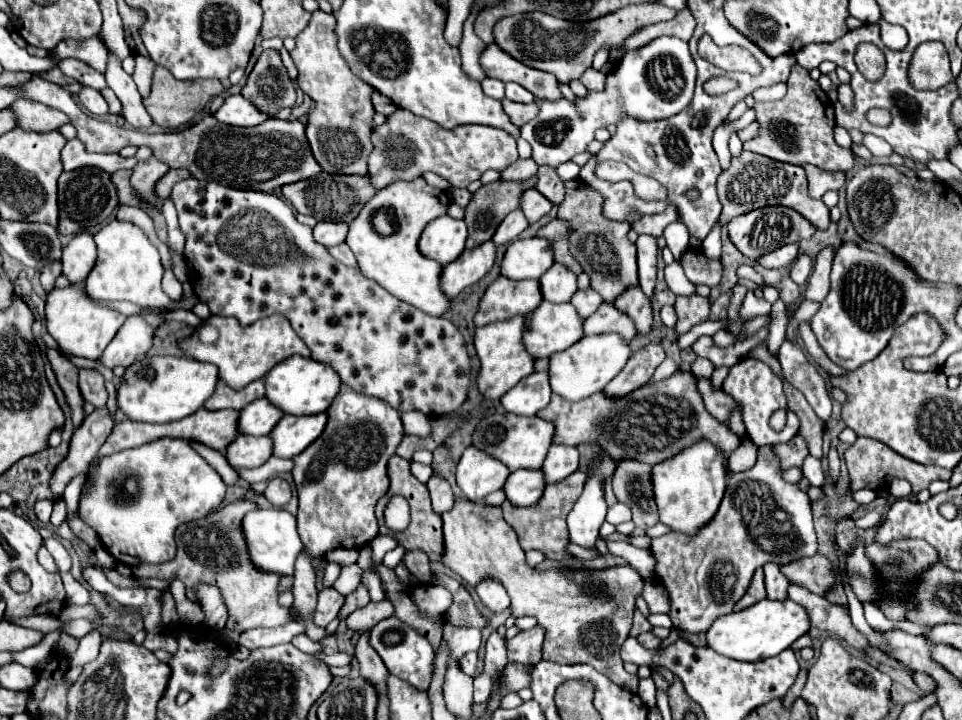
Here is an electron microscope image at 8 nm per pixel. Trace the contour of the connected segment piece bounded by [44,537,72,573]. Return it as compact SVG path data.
M48 537L48 539L44 539L44 547L50 551L50 555L54 557L54 561L56 561L56 565L58 565L58 569L60 569L60 573L66 573L66 571L70 571L70 555L66 553L66 549L62 547L62 543L58 541L58 539L54 539L54 537Z

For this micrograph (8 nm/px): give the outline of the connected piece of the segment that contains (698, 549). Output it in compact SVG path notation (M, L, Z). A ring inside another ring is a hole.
M758 447L756 465L728 479L726 495L716 517L696 537L668 533L652 539L650 549L656 557L656 577L666 585L670 595L672 609L668 615L672 625L686 633L708 631L718 617L732 613L732 607L746 593L758 567L768 561L786 565L800 557L812 557L816 553L816 533L808 501L804 491L780 477L772 449ZM728 585L732 585L730 599Z

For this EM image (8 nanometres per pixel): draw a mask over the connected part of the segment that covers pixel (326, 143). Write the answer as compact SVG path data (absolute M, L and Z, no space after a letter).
M314 11L308 27L296 37L296 49L290 53L294 65L298 67L298 87L314 101L314 109L308 113L306 121L306 137L322 171L366 175L368 155L372 151L370 133L374 129L374 107L370 97L374 89L348 69L338 51L334 27L334 15Z

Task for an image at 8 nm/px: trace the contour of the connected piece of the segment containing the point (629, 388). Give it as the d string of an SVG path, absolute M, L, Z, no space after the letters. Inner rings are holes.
M650 343L650 345L642 347L640 351L636 351L628 359L624 371L620 371L614 377L614 381L606 385L604 393L608 393L608 395L628 395L628 393L632 393L634 389L638 389L638 387L642 387L644 383L650 381L656 367L664 359L666 359L666 353L660 345Z

